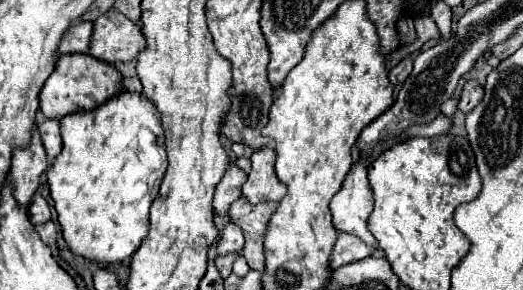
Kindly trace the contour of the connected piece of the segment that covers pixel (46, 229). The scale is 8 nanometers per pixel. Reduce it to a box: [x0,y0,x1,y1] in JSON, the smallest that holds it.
[36,221,56,245]

